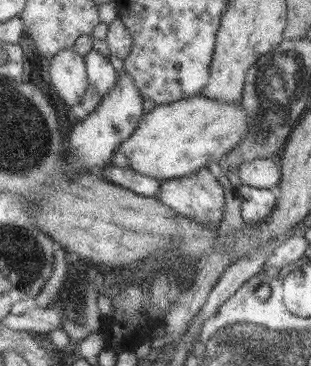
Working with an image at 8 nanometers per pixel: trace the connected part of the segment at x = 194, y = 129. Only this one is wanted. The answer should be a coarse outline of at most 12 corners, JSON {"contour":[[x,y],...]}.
{"contour":[[241,103],[149,106],[118,149],[160,181],[214,169],[248,126]]}

